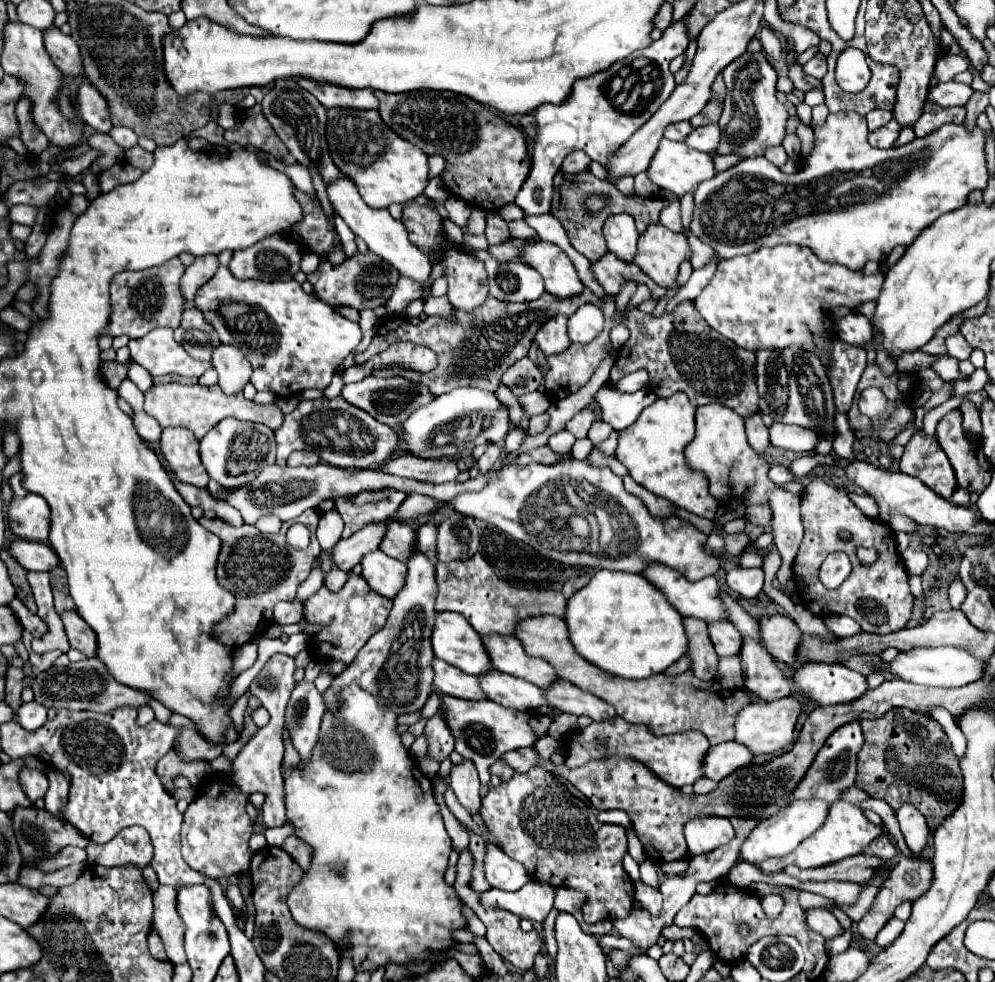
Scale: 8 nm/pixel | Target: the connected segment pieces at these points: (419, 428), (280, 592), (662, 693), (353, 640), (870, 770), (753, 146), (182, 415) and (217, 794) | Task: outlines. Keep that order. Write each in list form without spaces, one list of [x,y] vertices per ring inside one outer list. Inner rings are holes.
[[[464,386],[464,388],[456,388],[448,394],[442,394],[438,396],[432,404],[426,404],[424,408],[418,408],[416,412],[410,414],[410,418],[402,424],[402,440],[406,442],[406,450],[410,450],[414,456],[422,456],[422,458],[442,458],[442,456],[456,456],[460,454],[458,448],[450,450],[446,446],[436,446],[432,442],[432,434],[434,430],[440,430],[448,424],[454,424],[456,420],[464,418],[464,416],[470,416],[470,414],[484,414],[486,418],[490,418],[490,428],[482,430],[480,436],[474,440],[474,444],[490,444],[490,442],[502,442],[506,438],[506,434],[510,432],[510,416],[508,416],[508,406],[502,404],[496,394],[492,392],[484,392],[484,390],[478,390],[478,388],[472,388],[472,386]]]
[[[316,508],[306,510],[300,518],[284,522],[278,534],[264,534],[256,526],[248,526],[248,524],[234,528],[234,526],[222,522],[220,518],[214,518],[214,520],[208,520],[204,516],[200,518],[200,524],[206,530],[214,532],[222,540],[222,550],[220,550],[220,558],[218,558],[218,582],[222,588],[230,590],[236,596],[236,608],[232,610],[232,614],[228,614],[224,620],[220,620],[214,628],[214,634],[222,634],[218,640],[228,650],[240,648],[242,644],[246,644],[250,638],[254,638],[262,630],[264,622],[272,622],[268,618],[268,614],[272,614],[272,608],[276,602],[294,600],[298,584],[308,578],[314,558],[322,552],[322,548],[314,536],[318,518],[320,518],[320,514]],[[294,522],[302,522],[312,532],[310,546],[304,550],[294,550],[284,540],[286,528]]]
[[[534,616],[528,620],[522,620],[516,624],[514,636],[522,642],[524,650],[530,656],[544,658],[560,678],[572,682],[574,686],[598,696],[600,700],[606,700],[612,704],[624,720],[630,724],[644,724],[648,730],[652,730],[656,736],[662,734],[674,734],[684,730],[700,730],[708,736],[710,744],[728,742],[734,738],[734,716],[736,712],[750,702],[748,694],[744,690],[726,690],[716,680],[702,682],[692,676],[692,672],[684,672],[678,676],[666,676],[656,674],[646,680],[628,680],[620,676],[612,676],[584,660],[574,646],[570,644],[568,630],[562,618],[558,616]]]
[[[350,574],[344,588],[336,594],[328,592],[326,588],[320,588],[314,596],[310,596],[304,602],[306,622],[322,626],[314,636],[310,636],[310,646],[314,646],[316,658],[338,660],[348,666],[356,658],[360,648],[386,624],[390,610],[392,610],[392,600],[372,592],[368,582],[356,574]]]
[[[892,708],[882,716],[882,720],[862,720],[862,732],[864,746],[858,752],[858,788],[862,788],[870,798],[886,800],[892,810],[898,810],[902,804],[916,806],[926,816],[932,830],[944,820],[944,816],[954,812],[962,800],[962,774],[946,732],[932,716],[916,716],[912,710]]]
[[[762,52],[738,56],[724,68],[724,82],[726,82],[726,98],[724,98],[724,112],[718,120],[720,126],[720,144],[716,148],[718,154],[738,154],[742,158],[756,158],[764,156],[766,148],[780,146],[786,136],[786,120],[788,110],[784,104],[776,100],[776,70],[764,58]]]
[[[178,382],[154,384],[146,392],[144,412],[148,416],[156,418],[162,428],[182,426],[182,428],[192,430],[198,440],[202,440],[208,430],[212,430],[222,418],[228,418],[228,416],[238,418],[238,420],[260,422],[260,424],[266,424],[268,428],[272,428],[272,430],[280,428],[280,424],[284,420],[284,414],[280,412],[280,408],[276,404],[258,404],[254,400],[246,400],[242,396],[242,392],[234,394],[234,396],[226,396],[218,386],[200,386],[200,384],[196,384],[196,386],[182,386]]]
[[[212,774],[198,786],[198,796],[190,802],[188,810],[184,812],[184,824],[182,824],[182,856],[188,862],[190,868],[212,876],[212,878],[228,878],[242,870],[250,868],[252,850],[248,848],[248,840],[252,836],[252,822],[246,814],[246,804],[250,802],[250,796],[244,796],[244,792],[236,792],[234,784],[224,774]]]

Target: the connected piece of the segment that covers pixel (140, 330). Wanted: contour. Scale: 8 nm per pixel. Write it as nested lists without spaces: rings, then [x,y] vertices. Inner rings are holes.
[[[172,258],[162,266],[146,268],[140,272],[120,272],[112,278],[110,294],[112,294],[112,318],[104,334],[120,336],[126,334],[128,338],[146,336],[152,328],[172,328],[180,326],[184,314],[184,296],[180,292],[180,278],[184,274],[184,264],[180,258]]]

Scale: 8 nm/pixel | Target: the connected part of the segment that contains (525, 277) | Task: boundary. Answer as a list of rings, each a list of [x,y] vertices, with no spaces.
[[[486,250],[478,258],[486,264],[492,298],[502,302],[532,302],[544,294],[544,280],[534,268],[516,260],[500,264]]]

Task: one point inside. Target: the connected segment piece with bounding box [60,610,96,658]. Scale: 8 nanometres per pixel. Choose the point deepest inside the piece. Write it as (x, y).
(81, 637)

